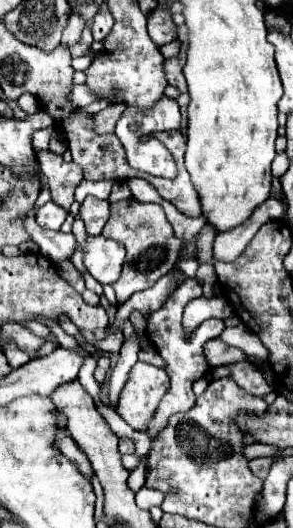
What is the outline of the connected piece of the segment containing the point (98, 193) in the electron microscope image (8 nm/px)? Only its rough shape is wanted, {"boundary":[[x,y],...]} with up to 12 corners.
{"boundary":[[82,181],[76,189],[76,201],[88,195],[108,199],[114,181]]}

